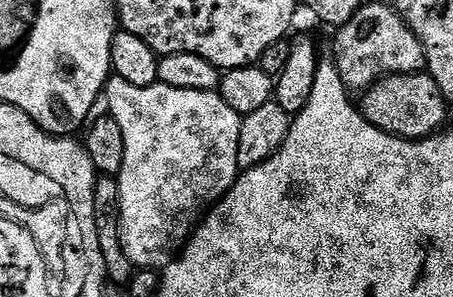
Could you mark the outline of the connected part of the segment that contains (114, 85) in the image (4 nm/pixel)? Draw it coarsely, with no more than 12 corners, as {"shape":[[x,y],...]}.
{"shape":[[214,90],[105,93],[121,248],[163,272],[241,177]]}

